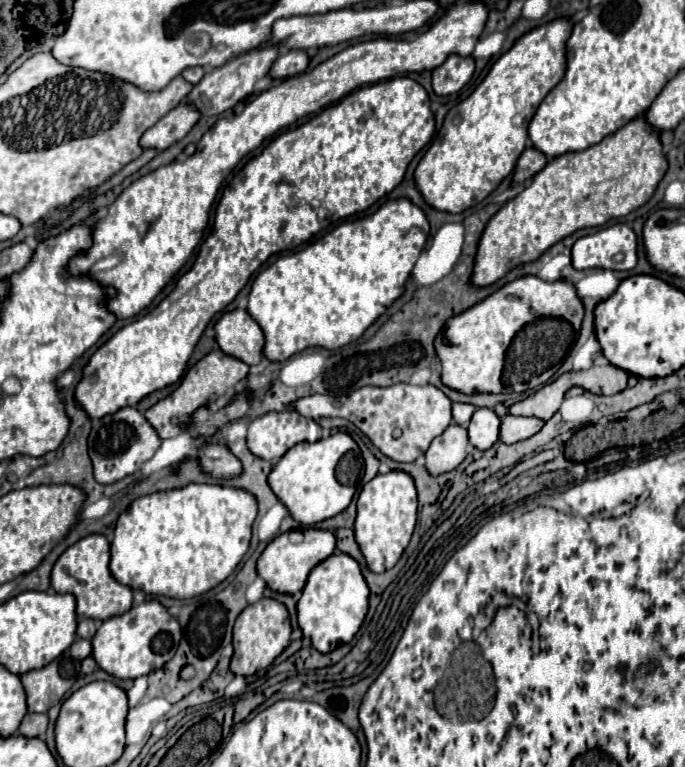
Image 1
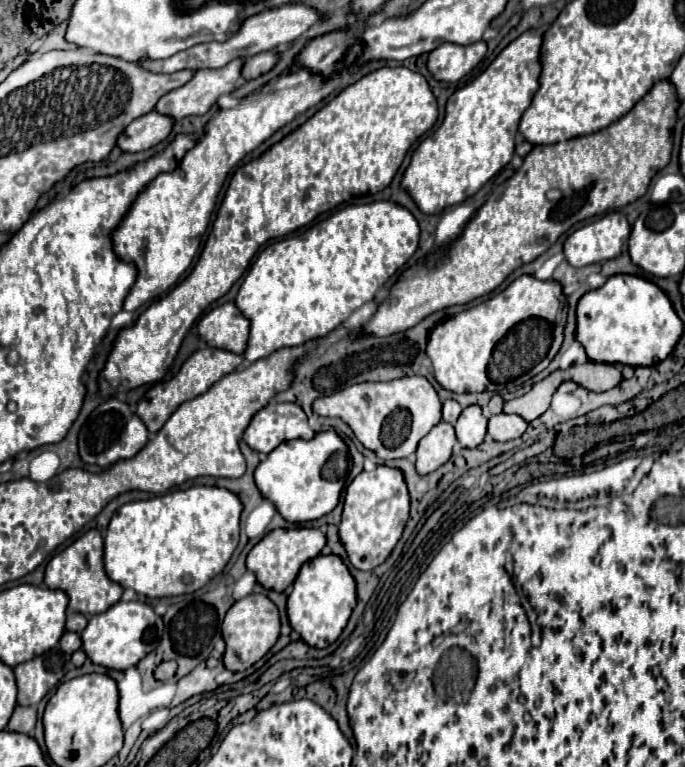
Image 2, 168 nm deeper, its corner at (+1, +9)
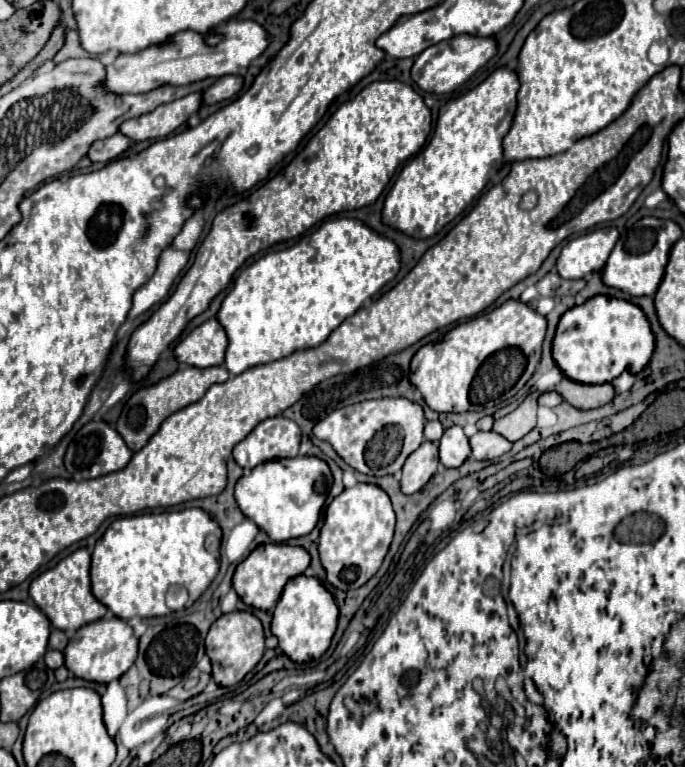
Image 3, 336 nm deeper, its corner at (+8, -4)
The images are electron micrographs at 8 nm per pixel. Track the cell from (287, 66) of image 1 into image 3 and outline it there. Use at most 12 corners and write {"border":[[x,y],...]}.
{"border":[[238,75],[220,77],[202,91],[204,105],[230,99],[242,87]]}

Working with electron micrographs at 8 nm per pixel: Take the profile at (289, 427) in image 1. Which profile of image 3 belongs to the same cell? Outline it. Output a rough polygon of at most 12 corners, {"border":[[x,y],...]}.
{"border":[[264,419],[234,447],[242,469],[296,457],[300,427]]}

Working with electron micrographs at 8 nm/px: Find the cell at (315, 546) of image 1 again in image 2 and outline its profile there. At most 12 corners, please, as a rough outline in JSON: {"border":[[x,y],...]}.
{"border":[[277,528],[247,556],[265,588],[287,590],[319,556],[317,528]]}

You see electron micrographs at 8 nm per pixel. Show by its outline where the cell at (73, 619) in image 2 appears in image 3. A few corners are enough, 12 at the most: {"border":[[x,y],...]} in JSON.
{"border":[[52,627],[48,647],[64,651],[66,633]]}

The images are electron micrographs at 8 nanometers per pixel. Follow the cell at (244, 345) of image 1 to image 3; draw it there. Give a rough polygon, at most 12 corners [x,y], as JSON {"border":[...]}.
{"border":[[216,319],[174,347],[180,363],[206,369],[224,363],[228,337]]}

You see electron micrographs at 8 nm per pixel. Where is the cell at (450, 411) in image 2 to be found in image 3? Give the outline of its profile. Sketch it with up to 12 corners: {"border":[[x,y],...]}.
{"border":[[440,421],[424,425],[424,439],[438,443],[444,429]]}

